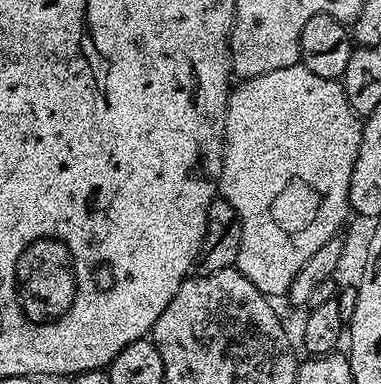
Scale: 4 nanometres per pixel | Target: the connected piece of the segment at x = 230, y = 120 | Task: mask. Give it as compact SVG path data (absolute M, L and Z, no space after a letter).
M300 63L291 67L283 67L279 71L267 71L267 75L258 77L246 77L240 82L241 85L232 90L227 103L227 115L225 116L225 154L223 155L223 171L221 172L221 183L219 186L220 196L225 198L241 220L241 246L237 256L235 268L242 273L259 291L270 299L284 298L289 292L291 283L299 271L303 271L303 263L319 251L328 241L338 236L341 224L345 216L350 216L349 208L349 184L351 183L351 171L355 167L355 159L359 155L359 143L361 142L361 130L363 121L358 114L354 113L351 103L345 94L345 86L340 80L315 75L315 71L307 71L307 67Z

